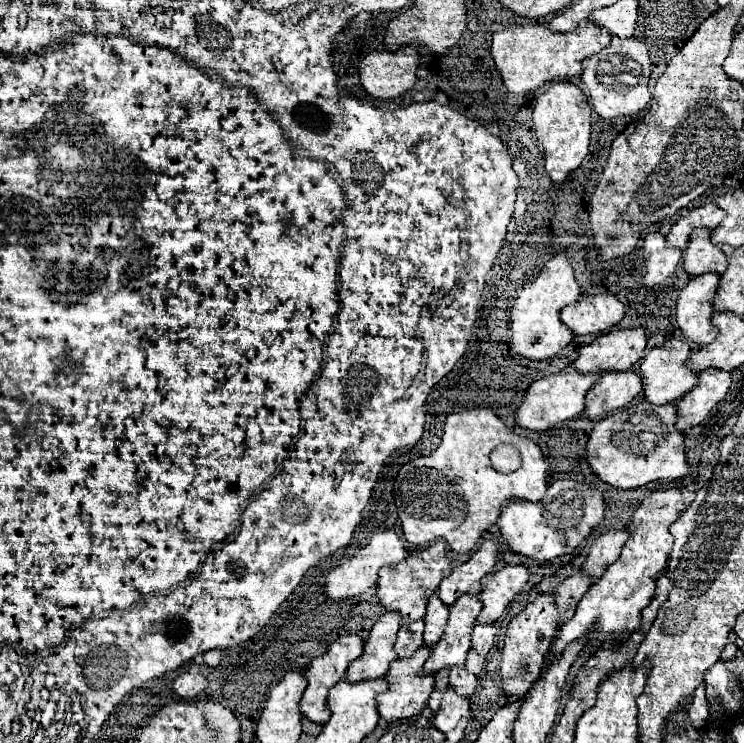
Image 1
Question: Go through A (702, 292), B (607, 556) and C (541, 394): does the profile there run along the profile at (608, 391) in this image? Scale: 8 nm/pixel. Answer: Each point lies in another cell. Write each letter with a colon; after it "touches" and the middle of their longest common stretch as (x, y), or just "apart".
A: apart
B: apart
C: touches (588, 391)

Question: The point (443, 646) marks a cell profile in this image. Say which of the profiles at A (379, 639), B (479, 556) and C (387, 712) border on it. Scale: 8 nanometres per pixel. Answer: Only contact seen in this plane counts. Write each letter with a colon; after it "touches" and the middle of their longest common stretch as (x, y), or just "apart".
A: apart
B: touches (462, 595)
C: touches (423, 665)

